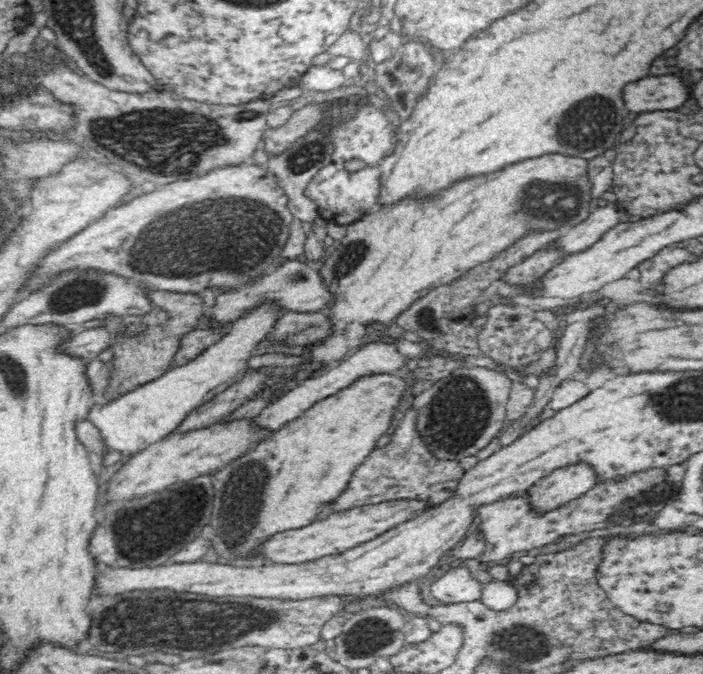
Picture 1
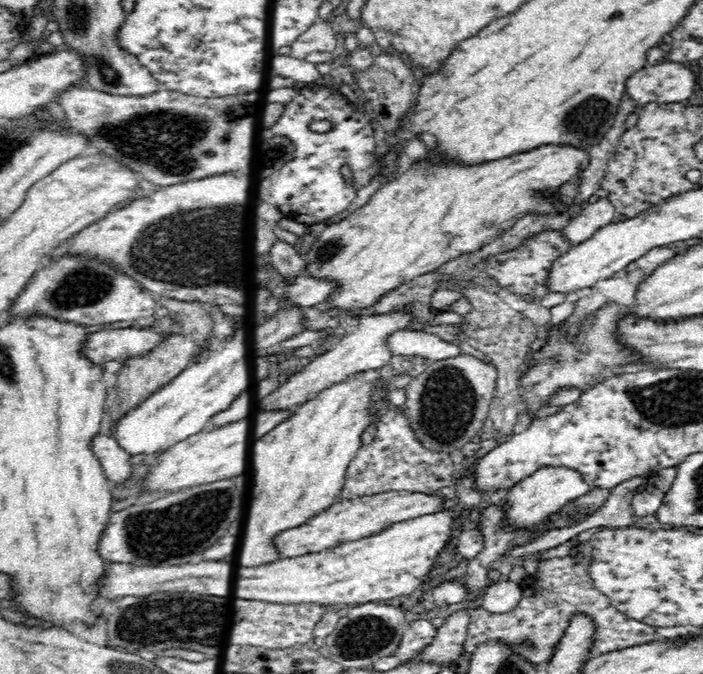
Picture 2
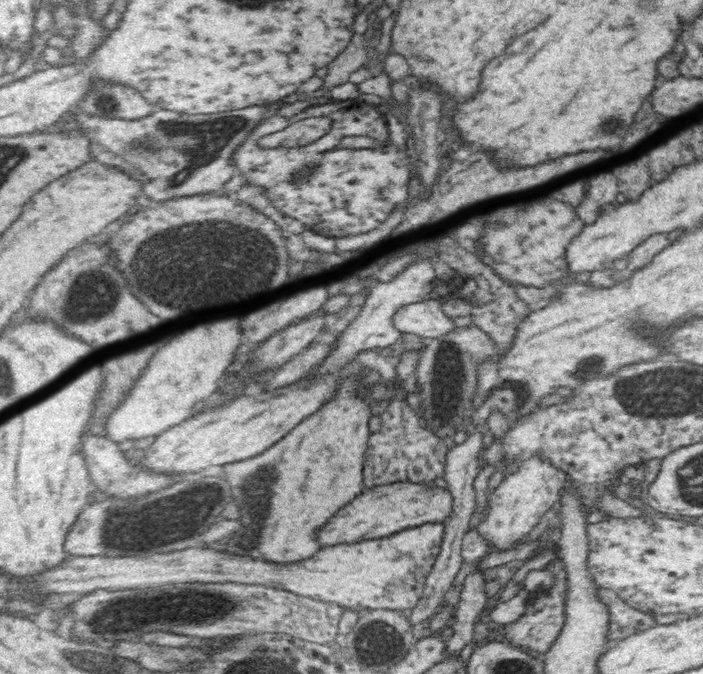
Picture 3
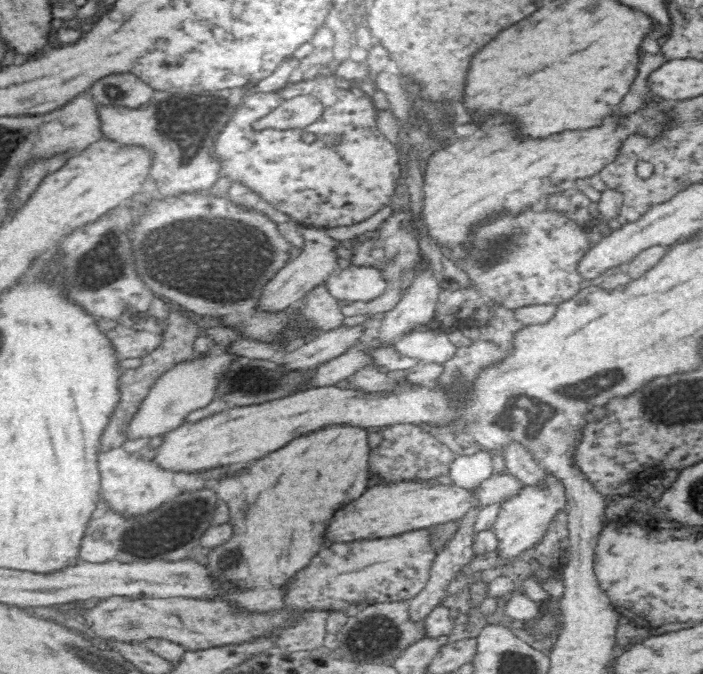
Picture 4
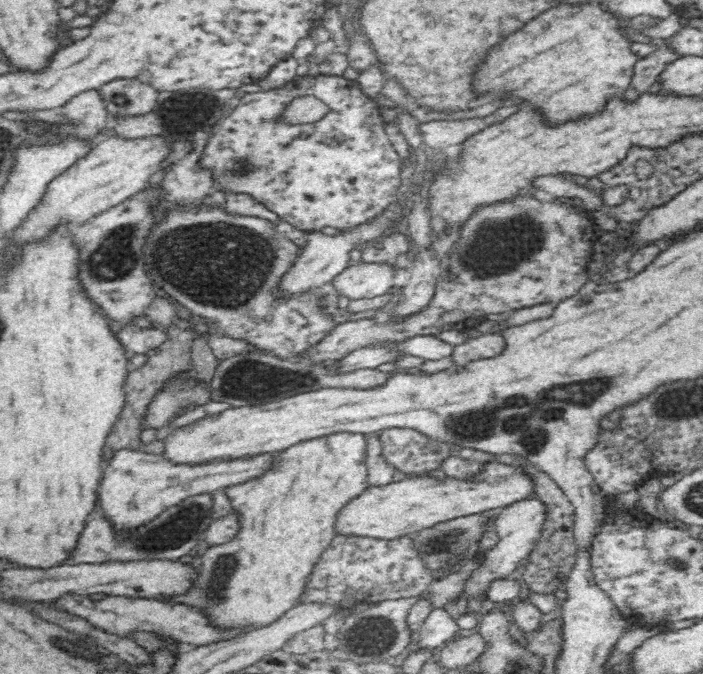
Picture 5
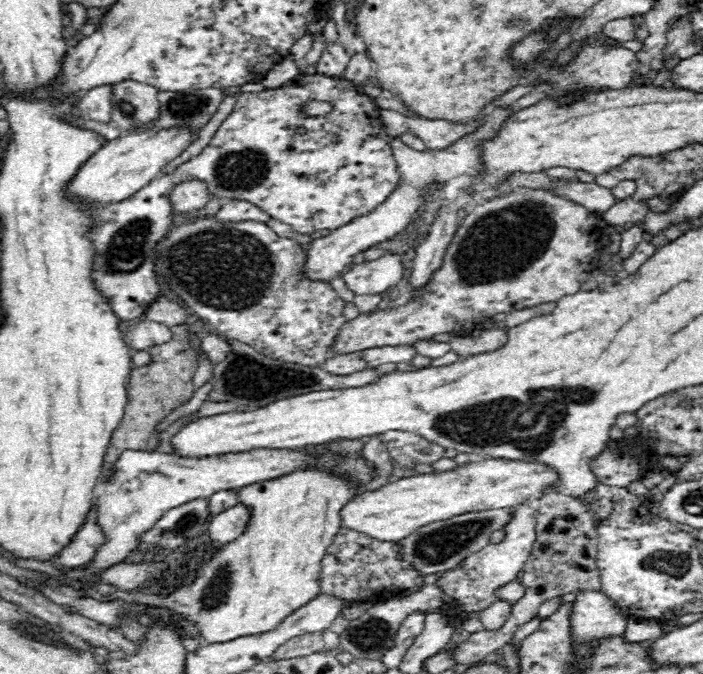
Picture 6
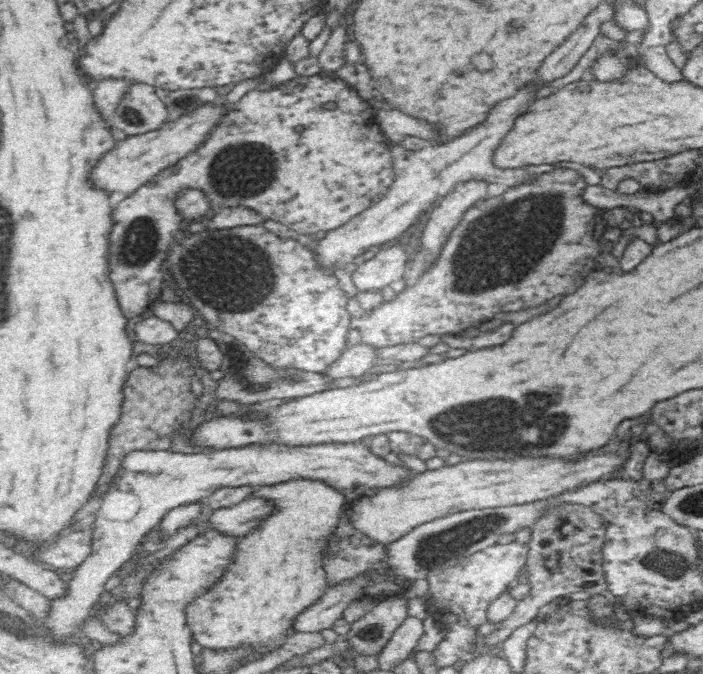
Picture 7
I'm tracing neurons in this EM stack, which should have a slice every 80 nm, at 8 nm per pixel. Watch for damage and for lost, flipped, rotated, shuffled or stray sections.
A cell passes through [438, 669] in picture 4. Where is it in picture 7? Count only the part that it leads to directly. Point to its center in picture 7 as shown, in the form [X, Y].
[565, 556]

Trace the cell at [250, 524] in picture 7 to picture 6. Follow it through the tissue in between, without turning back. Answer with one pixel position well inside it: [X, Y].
[227, 526]

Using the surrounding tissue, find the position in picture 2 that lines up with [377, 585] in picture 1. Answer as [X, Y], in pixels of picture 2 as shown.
[373, 584]

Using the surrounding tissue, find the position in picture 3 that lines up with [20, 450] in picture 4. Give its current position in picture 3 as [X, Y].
[10, 442]

